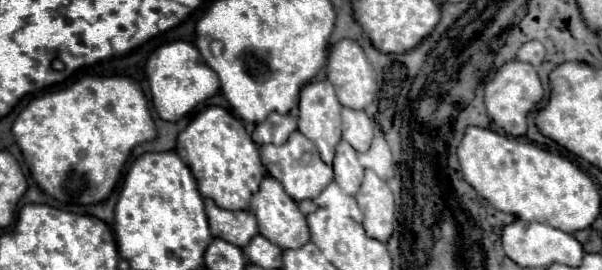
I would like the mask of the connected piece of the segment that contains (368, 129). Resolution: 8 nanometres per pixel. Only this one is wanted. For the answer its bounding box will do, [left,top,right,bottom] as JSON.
[343,108,375,152]

